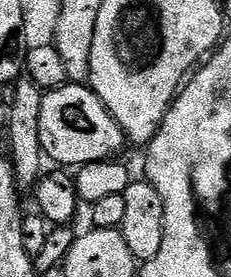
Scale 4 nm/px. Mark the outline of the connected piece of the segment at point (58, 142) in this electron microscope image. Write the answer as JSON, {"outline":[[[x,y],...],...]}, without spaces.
{"outline":[[[66,82],[61,87],[51,88],[43,95],[42,105],[40,106],[40,142],[42,151],[47,157],[55,160],[55,165],[66,166],[62,164],[74,164],[81,166],[100,162],[117,157],[122,144],[127,143],[127,138],[122,132],[122,127],[112,118],[112,114],[100,102],[98,95],[85,83]]]}

